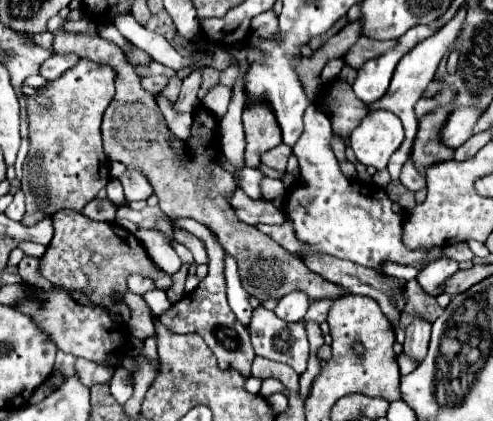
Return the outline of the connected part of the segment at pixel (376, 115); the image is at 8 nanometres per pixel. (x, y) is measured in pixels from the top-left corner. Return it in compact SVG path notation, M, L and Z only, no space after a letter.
M373 110L351 132L349 144L361 164L383 170L403 138L403 124L393 112Z

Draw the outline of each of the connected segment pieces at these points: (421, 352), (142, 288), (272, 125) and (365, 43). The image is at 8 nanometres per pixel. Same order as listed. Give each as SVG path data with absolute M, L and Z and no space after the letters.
M417 318L415 324L411 324L411 328L407 330L407 338L403 342L403 354L411 356L417 362L423 362L427 356L429 334L431 334L431 324Z
M139 274L129 276L127 284L129 284L129 290L131 290L133 294L139 294L139 296L143 296L145 292L157 288L157 286L155 286L155 280L151 280L151 278L147 278L147 276L139 276Z
M245 108L243 128L247 138L245 164L249 168L257 168L261 154L281 144L281 130L277 128L277 120L273 120L273 112L269 112L269 108Z
M361 36L349 50L347 54L343 56L343 60L353 66L353 68L359 68L363 66L367 60L375 58L375 56L381 56L389 50L393 50L395 46L399 44L399 40L375 40L375 38L367 38L367 36Z

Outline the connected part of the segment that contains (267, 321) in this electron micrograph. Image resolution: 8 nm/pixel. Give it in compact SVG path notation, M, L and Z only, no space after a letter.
M257 306L253 310L253 314L251 314L249 334L251 334L251 342L253 342L253 348L255 348L255 354L265 356L269 360L285 362L297 374L301 374L305 370L307 356L309 356L309 340L307 340L307 330L305 330L303 322L285 322L273 310L267 310L265 306Z

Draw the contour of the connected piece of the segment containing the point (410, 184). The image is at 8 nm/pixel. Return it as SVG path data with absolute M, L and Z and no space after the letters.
M407 160L407 162L405 162L399 180L401 180L401 184L403 184L407 190L411 190L411 192L417 192L417 190L425 188L425 178L417 172L413 160Z

